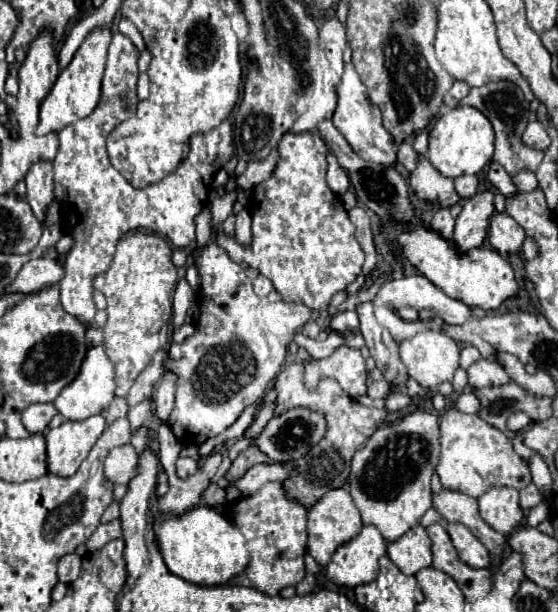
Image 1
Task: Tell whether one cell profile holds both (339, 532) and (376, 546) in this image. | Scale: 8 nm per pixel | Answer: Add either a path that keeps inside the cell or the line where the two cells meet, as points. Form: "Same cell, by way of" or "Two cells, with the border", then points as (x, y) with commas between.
Two cells, with the border (324, 570), (329, 565), (335, 550), (356, 538), (364, 525)

